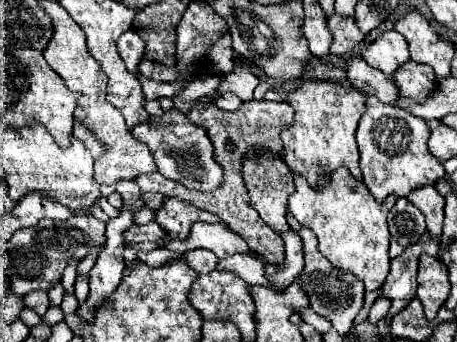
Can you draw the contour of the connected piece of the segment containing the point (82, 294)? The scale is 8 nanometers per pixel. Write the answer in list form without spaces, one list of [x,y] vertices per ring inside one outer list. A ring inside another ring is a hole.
[[[77,275],[74,292],[79,304],[83,304],[87,300],[89,294],[89,280],[87,277]]]

